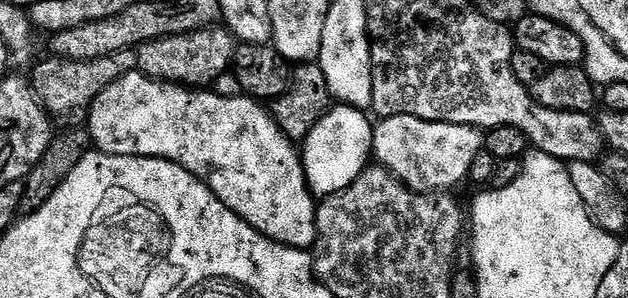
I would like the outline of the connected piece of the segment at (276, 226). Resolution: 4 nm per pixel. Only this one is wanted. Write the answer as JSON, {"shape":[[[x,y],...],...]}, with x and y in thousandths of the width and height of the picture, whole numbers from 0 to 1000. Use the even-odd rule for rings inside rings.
{"shape":[[[210,232],[193,262],[182,265],[148,339],[135,403],[143,477],[150,503],[166,507],[170,520],[245,510],[287,534],[320,587],[336,597],[336,614],[368,691],[387,708],[401,745],[412,745],[412,762],[432,775],[432,795],[438,789],[436,815],[478,836],[500,832],[502,799],[506,795],[502,752],[505,668],[489,621],[471,483],[459,466],[417,342],[385,315],[341,319],[336,305],[240,265],[220,232]]]}

